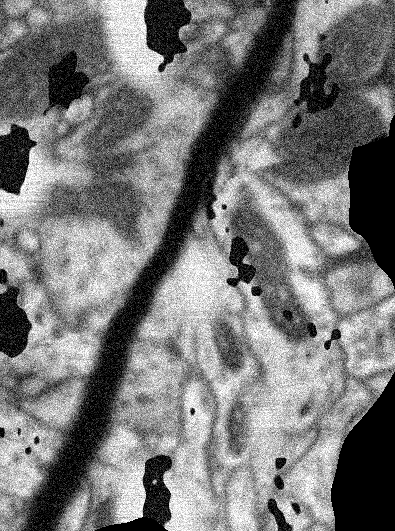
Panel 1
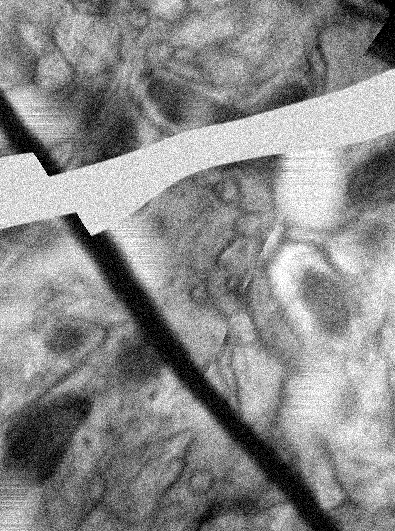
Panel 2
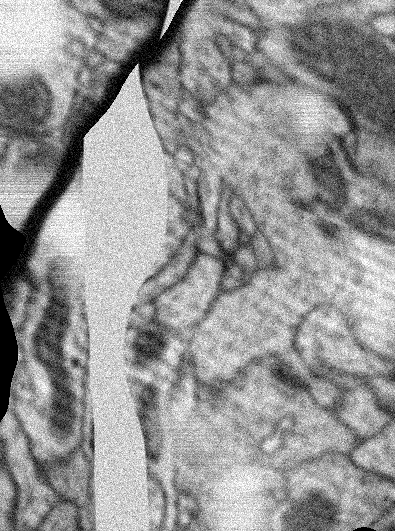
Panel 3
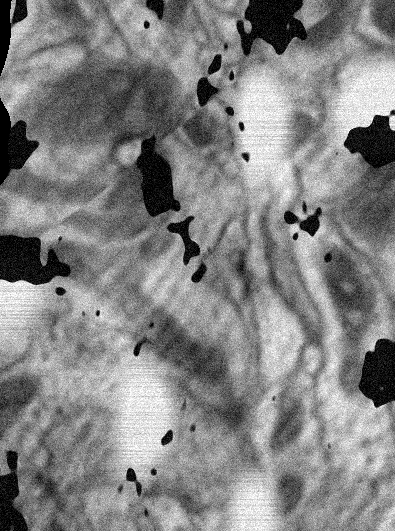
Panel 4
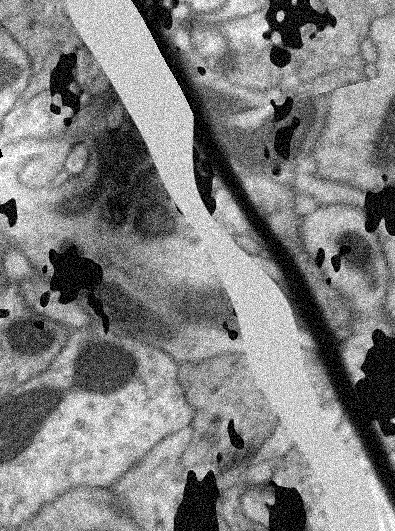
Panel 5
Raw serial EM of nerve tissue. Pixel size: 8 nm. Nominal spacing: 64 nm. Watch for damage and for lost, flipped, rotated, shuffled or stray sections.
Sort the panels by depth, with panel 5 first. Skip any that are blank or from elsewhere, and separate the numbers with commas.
5, 2, 4, 1, 3

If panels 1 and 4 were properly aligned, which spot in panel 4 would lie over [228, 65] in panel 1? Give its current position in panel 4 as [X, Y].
[202, 126]

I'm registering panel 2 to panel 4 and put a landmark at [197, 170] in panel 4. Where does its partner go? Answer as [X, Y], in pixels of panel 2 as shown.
[181, 191]

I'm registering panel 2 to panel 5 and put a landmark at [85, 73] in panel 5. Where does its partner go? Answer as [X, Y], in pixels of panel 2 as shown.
[49, 79]

